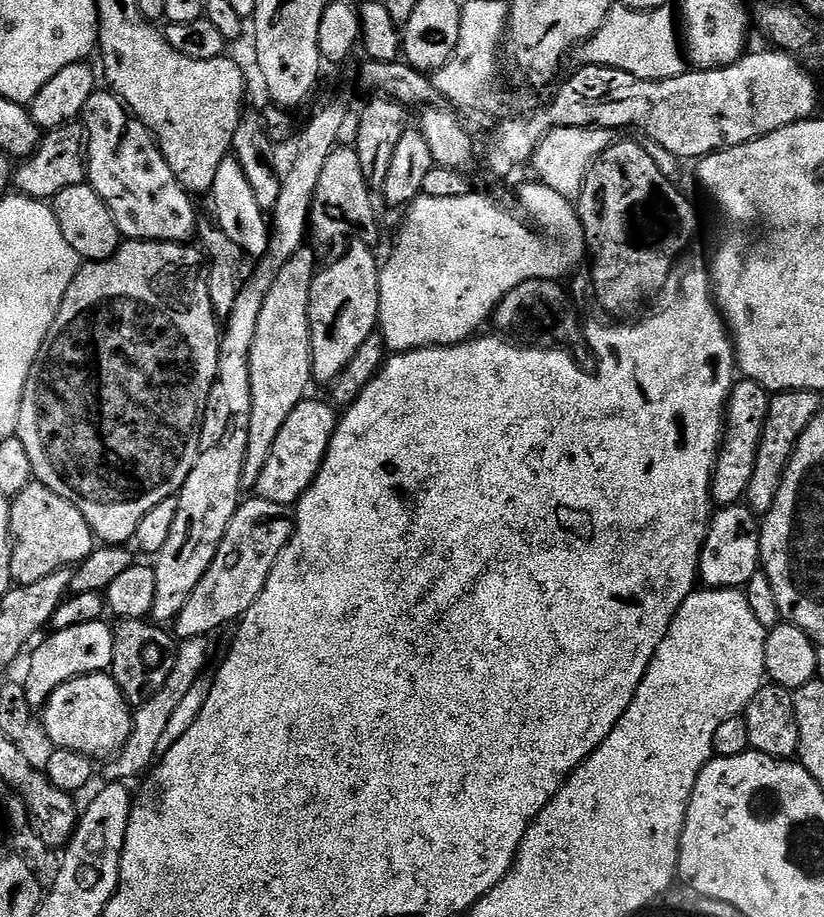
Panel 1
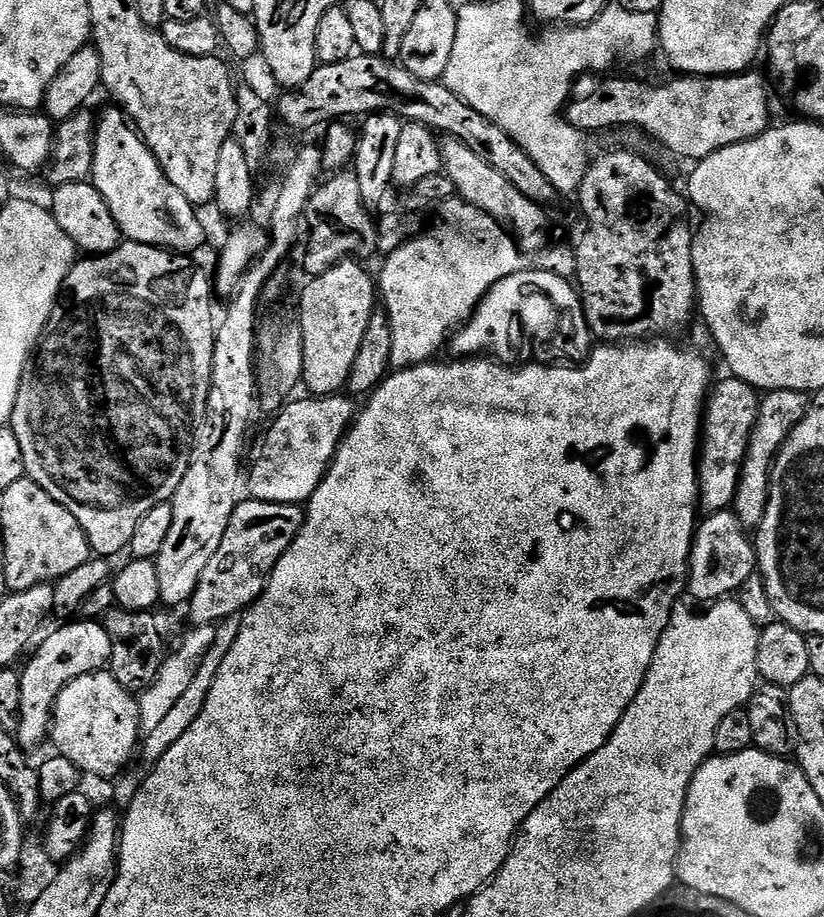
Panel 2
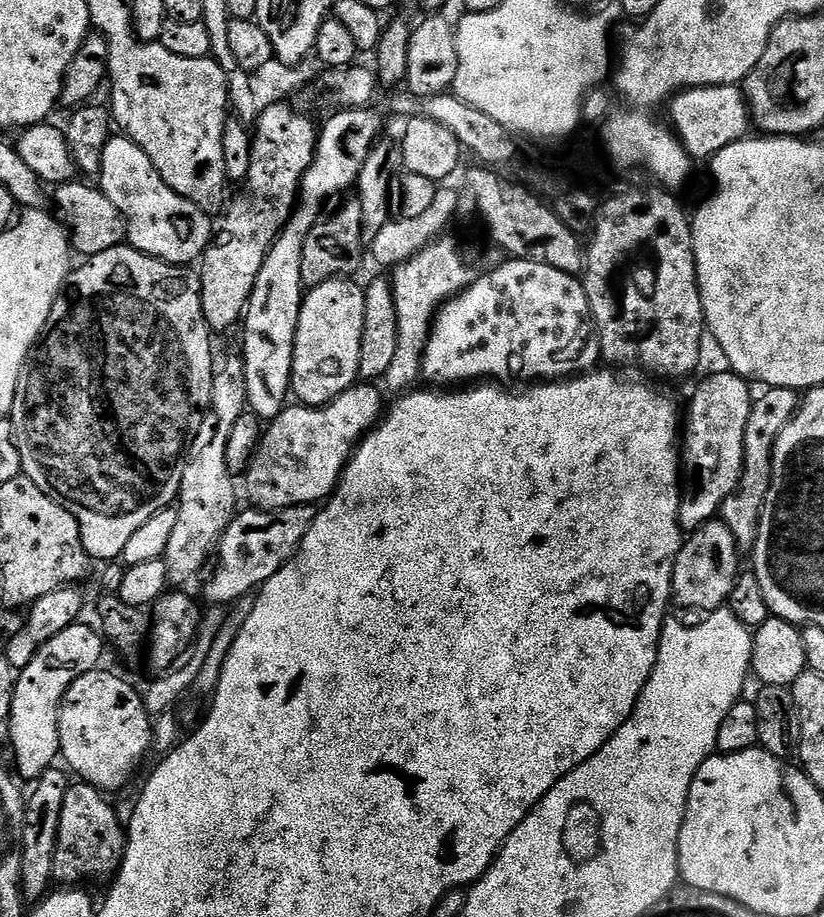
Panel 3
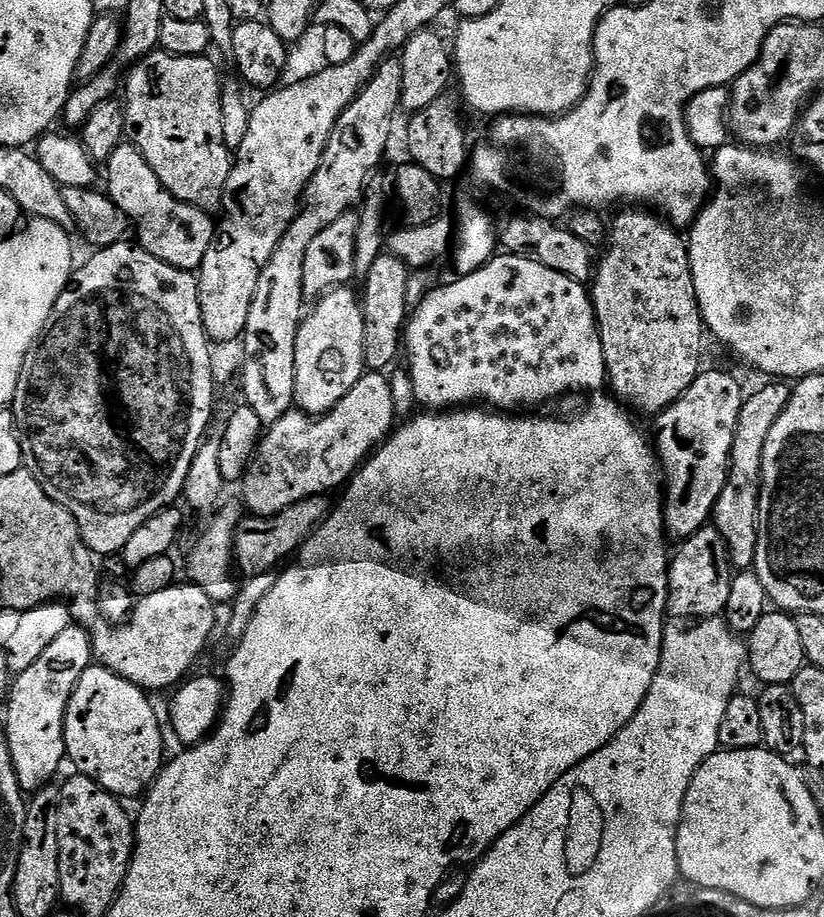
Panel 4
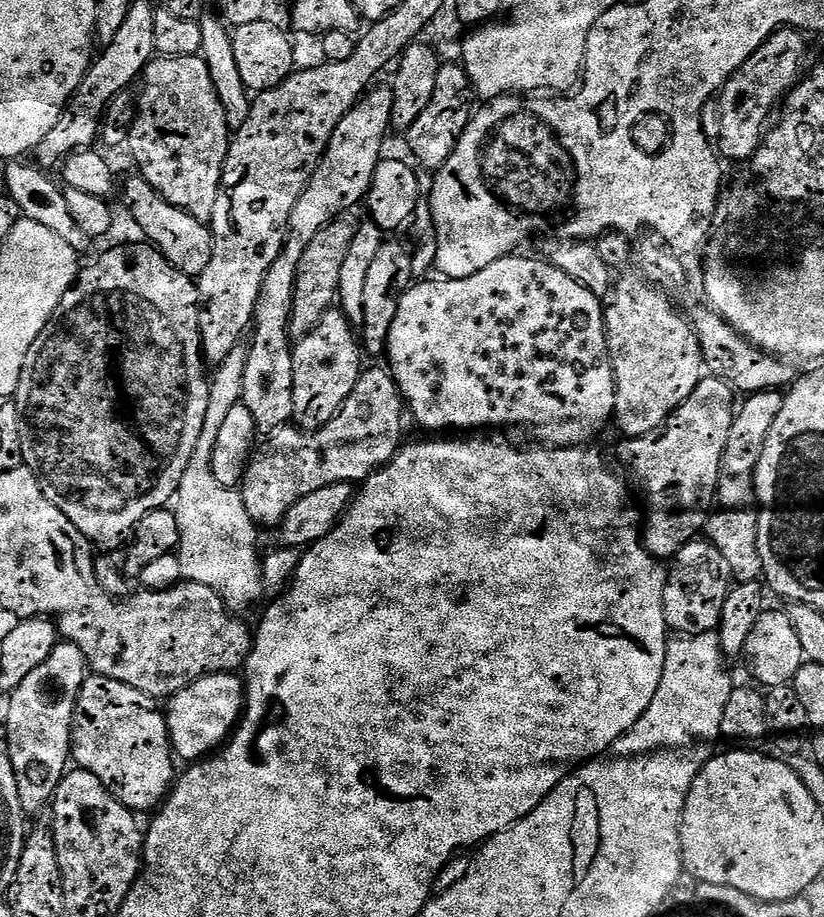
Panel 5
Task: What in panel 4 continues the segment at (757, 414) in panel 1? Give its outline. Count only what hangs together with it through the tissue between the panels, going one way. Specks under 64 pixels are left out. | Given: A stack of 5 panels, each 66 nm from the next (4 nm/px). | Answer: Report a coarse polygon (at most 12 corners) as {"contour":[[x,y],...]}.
{"contour":[[704,370],[659,413],[664,527],[688,540],[726,486],[745,395]]}

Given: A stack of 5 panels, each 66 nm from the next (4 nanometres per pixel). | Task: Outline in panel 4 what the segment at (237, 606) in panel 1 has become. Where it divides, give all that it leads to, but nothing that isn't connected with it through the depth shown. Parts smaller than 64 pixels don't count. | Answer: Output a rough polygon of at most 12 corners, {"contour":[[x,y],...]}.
{"contour":[[311,496],[241,519],[235,567],[249,578],[295,557],[330,511]]}

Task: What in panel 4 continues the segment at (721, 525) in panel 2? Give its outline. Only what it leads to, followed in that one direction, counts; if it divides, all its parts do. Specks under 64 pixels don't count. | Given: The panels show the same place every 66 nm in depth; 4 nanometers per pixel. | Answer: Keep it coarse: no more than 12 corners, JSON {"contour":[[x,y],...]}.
{"contour":[[705,526],[675,549],[668,612],[723,617],[734,565]]}

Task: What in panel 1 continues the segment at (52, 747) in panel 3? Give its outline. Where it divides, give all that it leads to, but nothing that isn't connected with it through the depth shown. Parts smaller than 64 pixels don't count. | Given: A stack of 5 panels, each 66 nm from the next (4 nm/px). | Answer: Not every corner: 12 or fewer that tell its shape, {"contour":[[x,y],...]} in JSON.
{"contour":[[98,619],[57,628],[31,649],[22,683],[33,710],[58,686],[111,669]]}

